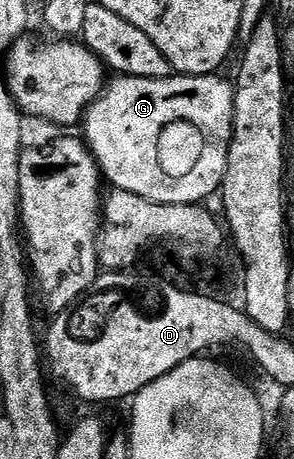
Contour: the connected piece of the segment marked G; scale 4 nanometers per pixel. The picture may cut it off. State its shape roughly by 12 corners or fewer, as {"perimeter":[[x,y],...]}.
{"perimeter":[[221,75],[114,76],[83,140],[114,189],[218,192],[233,134]]}

